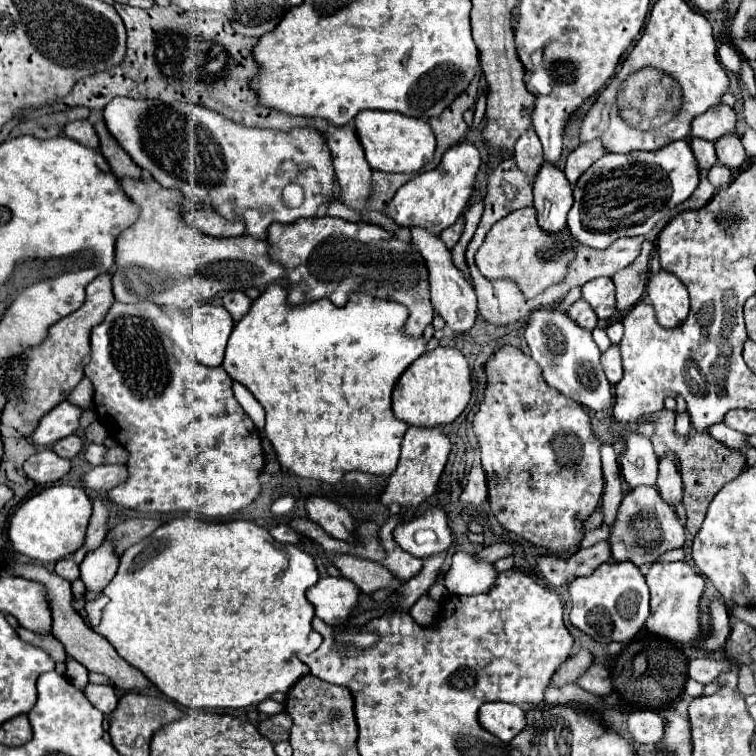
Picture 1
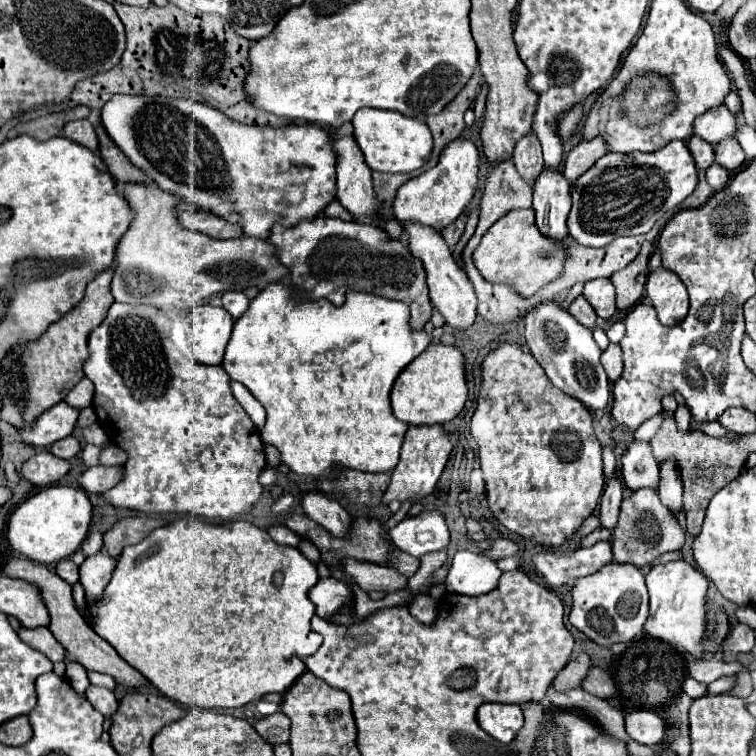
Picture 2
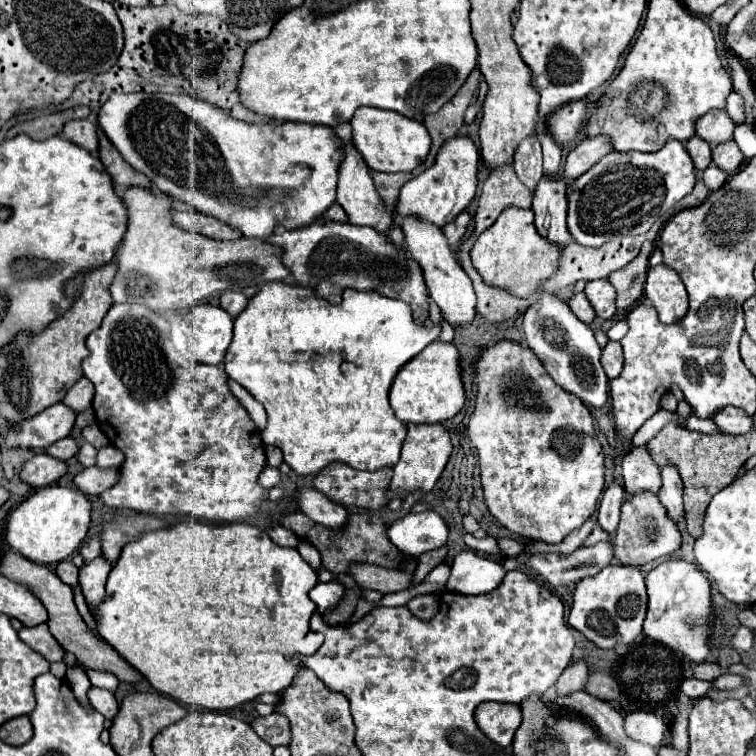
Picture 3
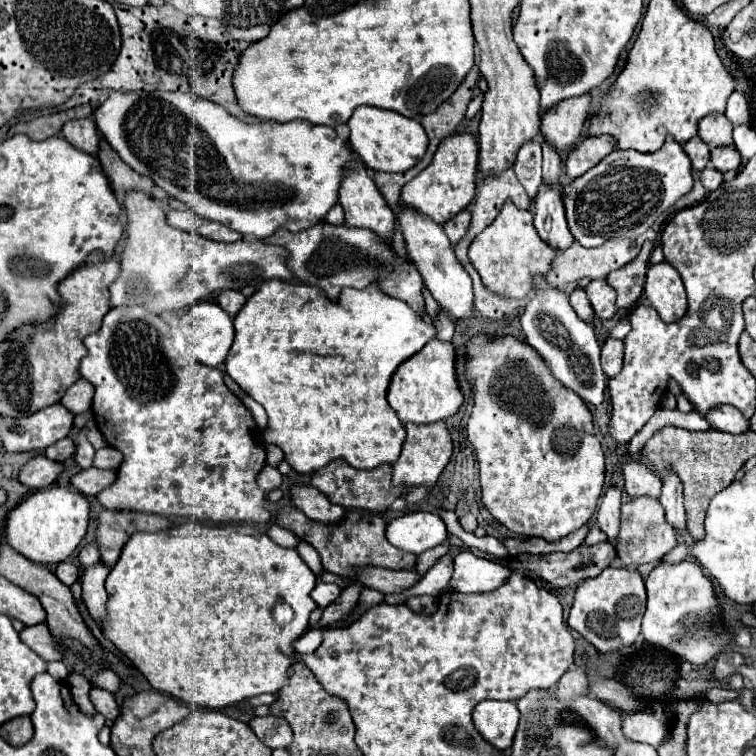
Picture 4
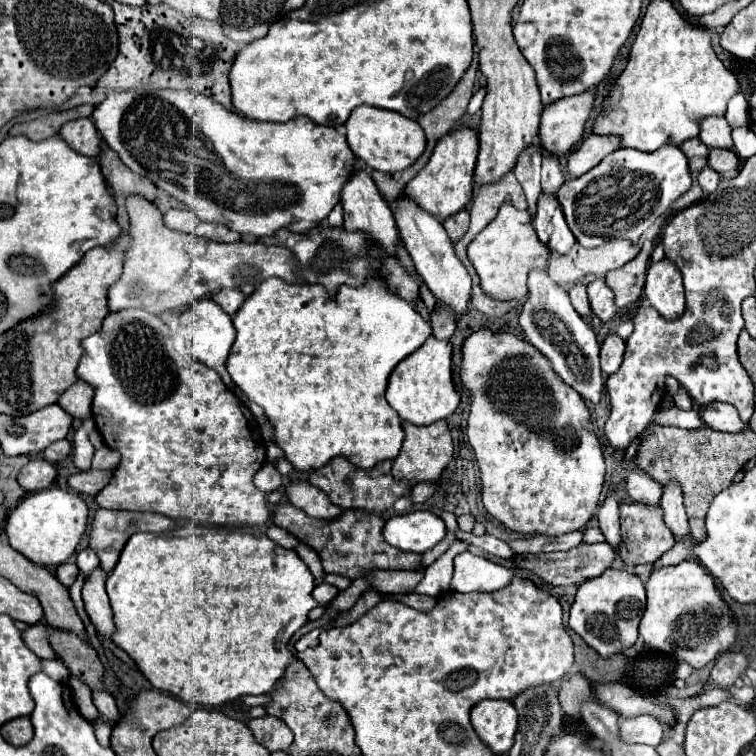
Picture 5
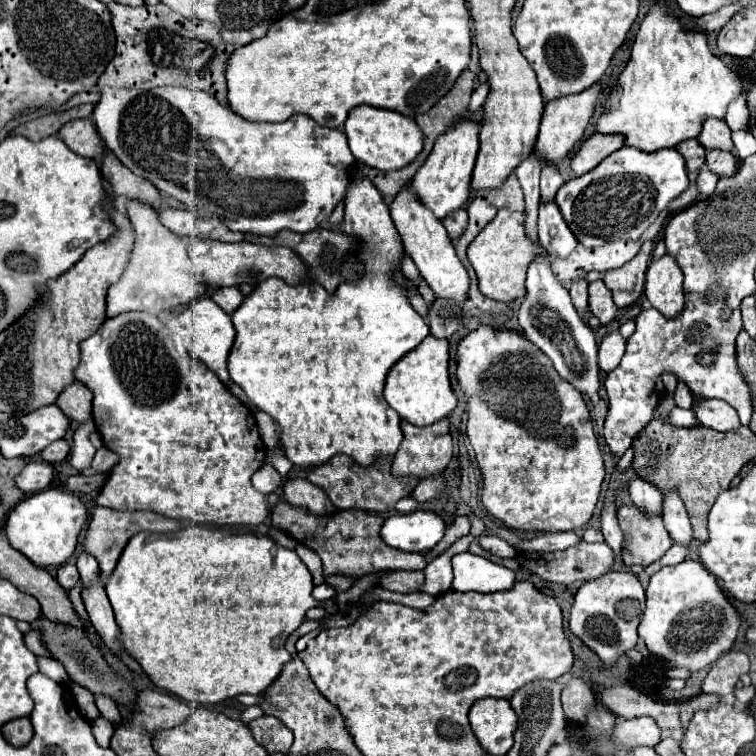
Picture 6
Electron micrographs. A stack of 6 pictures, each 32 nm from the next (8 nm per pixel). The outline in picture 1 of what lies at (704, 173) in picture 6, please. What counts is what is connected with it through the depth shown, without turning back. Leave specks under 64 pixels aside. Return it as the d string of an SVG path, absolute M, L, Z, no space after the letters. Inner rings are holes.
M718 162L708 170L708 180L716 190L724 190L728 182L732 180L732 170L726 166L720 166Z

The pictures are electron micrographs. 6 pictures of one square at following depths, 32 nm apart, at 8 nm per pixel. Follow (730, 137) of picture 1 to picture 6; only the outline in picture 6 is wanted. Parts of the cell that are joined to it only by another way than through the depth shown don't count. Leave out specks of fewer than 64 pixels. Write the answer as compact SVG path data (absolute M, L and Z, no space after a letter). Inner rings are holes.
M710 150L706 154L706 166L710 172L714 172L716 176L732 176L736 172L736 156L720 152L720 150Z

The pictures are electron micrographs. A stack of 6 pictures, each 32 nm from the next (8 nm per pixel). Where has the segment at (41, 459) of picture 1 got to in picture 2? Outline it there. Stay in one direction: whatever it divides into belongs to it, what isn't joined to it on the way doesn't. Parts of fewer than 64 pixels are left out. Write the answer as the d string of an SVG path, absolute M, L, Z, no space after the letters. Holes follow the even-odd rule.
M38 452L22 466L22 478L32 482L34 486L48 486L58 482L66 472L70 464L68 460L54 458L50 452Z

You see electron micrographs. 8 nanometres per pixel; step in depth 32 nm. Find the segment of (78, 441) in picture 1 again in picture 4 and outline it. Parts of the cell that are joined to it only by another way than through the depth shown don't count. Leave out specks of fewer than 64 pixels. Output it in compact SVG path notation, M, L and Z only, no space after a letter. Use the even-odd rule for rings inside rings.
M62 438L60 442L56 442L44 450L44 456L54 462L64 462L72 454L74 454L74 442L70 438Z

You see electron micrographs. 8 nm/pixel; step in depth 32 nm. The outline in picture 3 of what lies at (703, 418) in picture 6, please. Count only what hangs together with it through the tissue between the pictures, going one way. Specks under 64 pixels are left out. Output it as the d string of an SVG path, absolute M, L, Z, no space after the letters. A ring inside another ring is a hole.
M726 406L724 410L718 410L710 420L726 434L748 434L752 432L754 426L752 416L748 416L746 412L734 406Z

